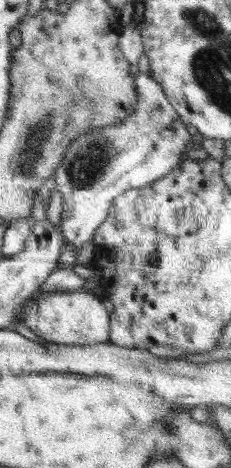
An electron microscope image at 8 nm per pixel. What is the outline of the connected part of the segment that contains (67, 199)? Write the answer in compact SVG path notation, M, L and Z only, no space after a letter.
M140 72L135 75L135 90L139 97L131 113L118 124L80 134L69 144L56 169L55 191L62 194L64 210L60 229L66 244L72 245L77 253L83 244L92 241L117 196L129 188L141 187L166 176L180 166L182 154L194 143L186 129L187 123L172 108L158 82Z

